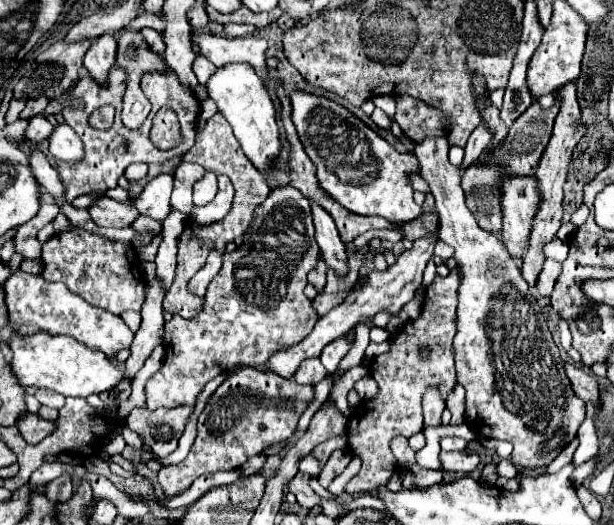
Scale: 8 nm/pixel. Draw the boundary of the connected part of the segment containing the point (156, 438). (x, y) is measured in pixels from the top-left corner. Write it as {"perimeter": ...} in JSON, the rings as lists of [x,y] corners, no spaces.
{"perimeter":[[[143,404],[129,412],[129,416],[123,420],[123,428],[137,432],[157,456],[165,458],[177,448],[191,410],[191,406],[147,410]]]}

